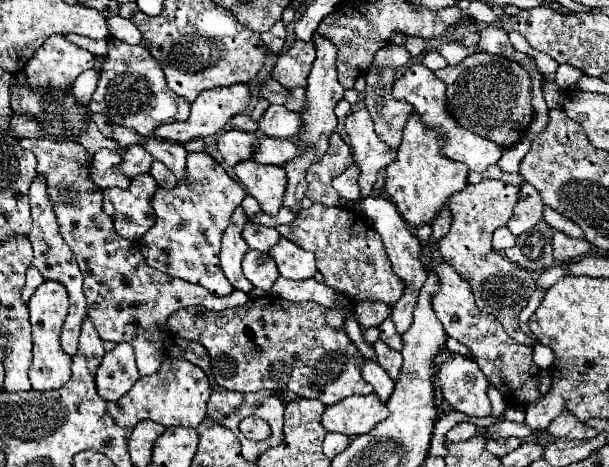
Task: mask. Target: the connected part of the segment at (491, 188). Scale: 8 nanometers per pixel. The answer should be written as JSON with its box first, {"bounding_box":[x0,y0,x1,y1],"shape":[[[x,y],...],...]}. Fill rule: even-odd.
{"bounding_box":[438,180,536,346],"shape":[[[484,180],[480,184],[468,184],[462,192],[452,194],[448,198],[448,208],[452,212],[452,226],[450,232],[438,242],[438,250],[458,274],[464,278],[476,298],[476,306],[482,312],[492,314],[506,330],[510,338],[514,338],[518,344],[532,346],[534,340],[520,332],[518,326],[518,314],[528,304],[530,294],[536,290],[536,280],[532,274],[514,262],[508,262],[500,252],[496,252],[490,242],[496,228],[506,226],[512,218],[512,210],[516,206],[518,188],[504,184],[500,180]]]}

